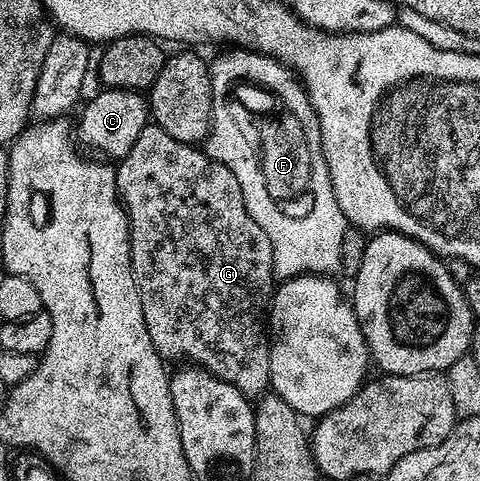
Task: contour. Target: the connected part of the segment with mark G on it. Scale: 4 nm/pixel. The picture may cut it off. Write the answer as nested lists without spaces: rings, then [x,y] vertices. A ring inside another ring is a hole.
[[[148,124],[139,133],[139,138],[127,152],[125,158],[120,159],[115,166],[117,172],[117,197],[125,208],[129,218],[129,251],[131,252],[131,268],[135,276],[135,284],[139,288],[139,300],[143,304],[143,320],[147,324],[147,332],[166,360],[185,358],[186,363],[199,366],[202,370],[211,372],[219,380],[239,388],[239,392],[246,396],[260,396],[270,389],[269,385],[269,344],[270,335],[267,333],[267,307],[270,305],[275,289],[275,275],[273,272],[273,249],[267,234],[247,212],[243,204],[243,194],[235,176],[223,164],[211,160],[204,149],[196,145],[175,140],[175,136],[167,136],[163,128],[155,124]]]

